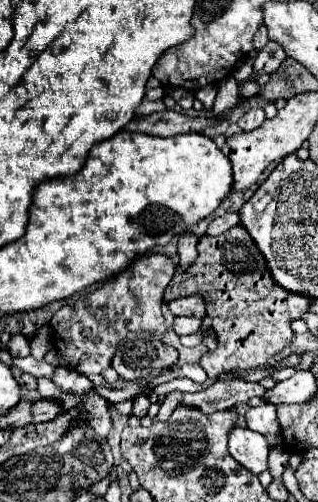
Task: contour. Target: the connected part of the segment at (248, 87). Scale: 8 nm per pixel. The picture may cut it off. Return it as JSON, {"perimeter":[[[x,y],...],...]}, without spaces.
{"perimeter":[[[242,81],[242,83],[240,83],[240,95],[246,97],[246,99],[256,97],[256,95],[260,93],[260,89],[262,89],[262,87],[260,87],[256,81]]]}

